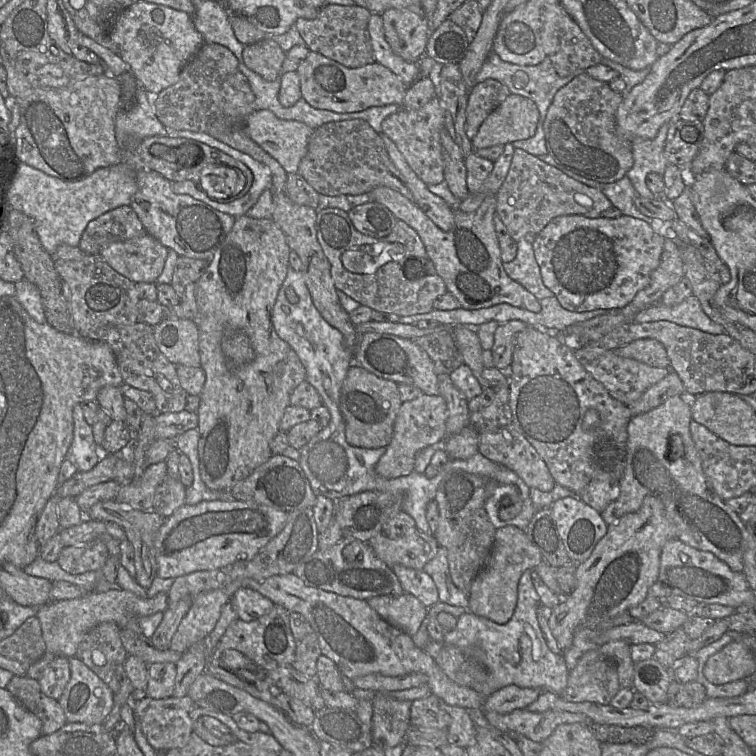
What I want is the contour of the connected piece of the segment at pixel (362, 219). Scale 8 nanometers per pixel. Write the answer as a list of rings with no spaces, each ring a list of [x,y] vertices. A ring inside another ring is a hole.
[[[374,201],[353,207],[347,215],[357,231],[376,239],[388,236],[397,221],[387,207]]]

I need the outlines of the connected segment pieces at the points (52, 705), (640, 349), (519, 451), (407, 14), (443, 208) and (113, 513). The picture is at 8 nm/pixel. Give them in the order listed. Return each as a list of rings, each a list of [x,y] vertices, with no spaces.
[[[14,675],[6,689],[42,723],[42,735],[49,735],[66,723],[67,719],[58,700],[46,696],[37,679]]]
[[[638,339],[614,351],[621,357],[635,359],[652,367],[670,367],[665,347],[655,339]]]
[[[513,423],[479,434],[478,451],[487,459],[502,464],[514,471],[529,488],[534,487],[548,492],[556,485],[547,465],[526,438],[516,430]]]
[[[388,9],[381,14],[384,35],[392,51],[408,62],[425,55],[428,22],[422,12]]]
[[[383,133],[378,134],[385,149],[400,174],[415,202],[423,212],[443,231],[450,231],[455,225],[453,209],[441,197],[431,193],[427,185],[408,166],[395,144]]]
[[[116,500],[100,501],[94,504],[87,512],[84,512],[84,517],[89,520],[116,523],[125,531],[127,540],[134,549],[135,579],[144,589],[148,589],[157,573],[154,538],[167,518],[162,517],[155,511],[144,512],[127,508]]]

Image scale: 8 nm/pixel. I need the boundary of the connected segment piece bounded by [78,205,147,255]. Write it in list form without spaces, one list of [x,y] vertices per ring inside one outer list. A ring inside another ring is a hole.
[[[130,205],[110,210],[90,221],[84,230],[79,248],[85,254],[97,255],[110,243],[131,239],[147,233]]]

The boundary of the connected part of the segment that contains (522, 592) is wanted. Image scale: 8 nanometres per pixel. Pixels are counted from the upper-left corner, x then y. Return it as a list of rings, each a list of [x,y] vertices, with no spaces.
[[[526,570],[519,580],[517,604],[508,622],[498,624],[467,610],[457,618],[456,627],[445,634],[445,644],[457,647],[478,645],[484,651],[486,679],[471,685],[483,698],[511,684],[522,688],[538,688],[557,695],[567,685],[569,670],[563,654],[555,654],[549,649],[539,625],[537,609],[541,601],[533,585],[532,571]]]

